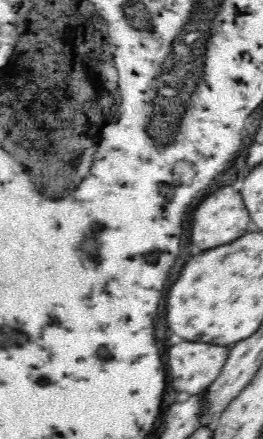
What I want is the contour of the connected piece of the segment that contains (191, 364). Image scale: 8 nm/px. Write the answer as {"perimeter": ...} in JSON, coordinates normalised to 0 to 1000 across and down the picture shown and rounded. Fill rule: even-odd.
{"perimeter":[[[688,779],[650,788],[635,838],[658,879],[681,893],[719,893],[726,900],[791,886],[856,838],[875,790],[779,779]]]}

